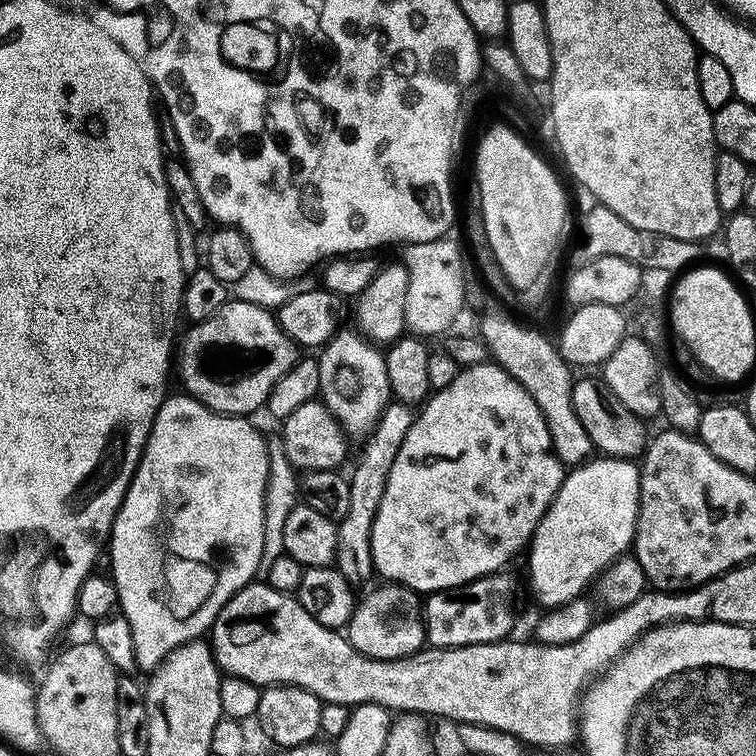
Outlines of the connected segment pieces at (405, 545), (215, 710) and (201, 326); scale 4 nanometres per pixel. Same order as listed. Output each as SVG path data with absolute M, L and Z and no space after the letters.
M487 362L482 365L465 367L447 386L440 388L423 405L422 411L416 417L412 432L402 443L401 452L393 469L390 470L389 481L386 482L385 497L382 498L381 508L377 512L376 521L373 524L372 552L375 575L381 576L381 581L400 584L403 588L409 588L411 592L431 594L433 592L453 592L455 588L467 588L475 580L481 580L487 576L494 576L498 572L505 571L508 563L529 547L530 541L536 535L538 526L543 522L544 516L560 493L560 487L564 485L566 465L556 455L552 429L548 426L548 419L542 414L538 402L529 394L510 373L504 371L499 364Z
M197 642L174 650L156 669L151 680L148 694L146 690L149 713L156 712L158 720L168 720L168 724L176 728L176 736L194 740L198 752L207 753L212 746L215 727L225 719L221 690L222 669L216 663L216 653L211 643Z
M233 299L209 320L201 320L192 326L185 340L183 337L178 348L178 376L180 372L180 380L184 383L183 391L206 405L211 412L248 418L253 415L251 412L267 405L274 386L282 382L282 378L286 378L286 374L290 374L290 370L294 370L301 359L301 349L285 334L271 311Z

